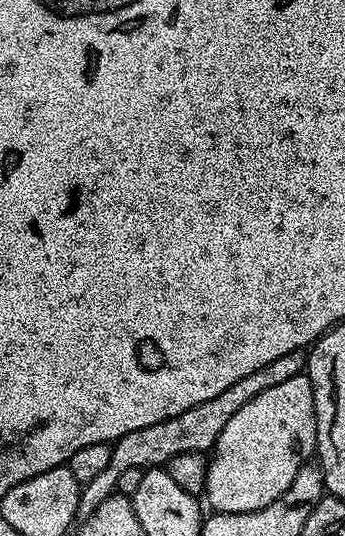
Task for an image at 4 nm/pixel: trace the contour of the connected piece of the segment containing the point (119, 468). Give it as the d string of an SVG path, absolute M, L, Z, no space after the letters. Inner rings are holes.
M304 351L283 354L283 358L275 358L275 362L267 362L260 370L247 374L247 378L239 378L207 402L199 402L199 406L191 406L191 410L183 410L183 414L175 414L175 418L167 418L163 422L155 422L155 426L143 426L143 430L131 430L131 434L123 434L123 438L112 441L111 462L91 482L81 485L81 497L77 507L78 517L84 518L95 514L95 509L104 502L108 496L117 492L119 477L127 470L136 468L148 470L160 468L168 464L175 454L187 454L188 452L208 453L223 434L223 426L241 409L251 402L251 398L263 394L263 390L271 390L271 386L280 386L287 382L287 378L295 378L302 375L307 368L307 356Z

